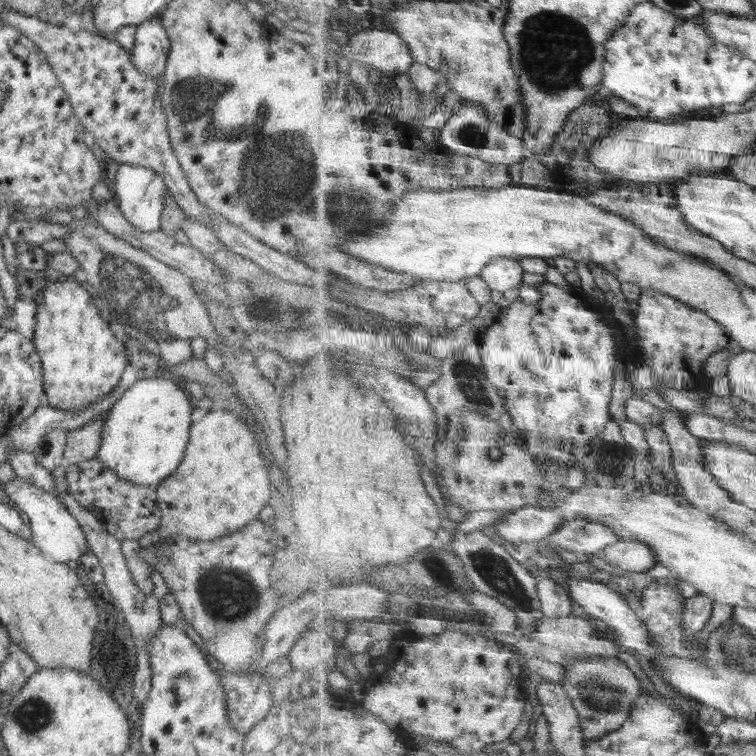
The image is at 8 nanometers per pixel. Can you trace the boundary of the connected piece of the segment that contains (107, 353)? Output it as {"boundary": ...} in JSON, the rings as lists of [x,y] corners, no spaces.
{"boundary":[[[72,278],[66,282],[54,282],[42,290],[42,302],[37,304],[36,323],[33,342],[41,360],[43,372],[43,389],[48,397],[48,403],[56,410],[76,412],[90,408],[90,404],[104,398],[121,382],[120,377],[124,366],[131,358],[126,345],[118,342],[109,323],[114,319],[111,307],[104,313],[99,313],[93,303],[93,298]]]}

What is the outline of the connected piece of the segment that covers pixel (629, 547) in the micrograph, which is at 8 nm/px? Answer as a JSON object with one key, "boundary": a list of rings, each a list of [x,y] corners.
{"boundary":[[[620,540],[601,551],[599,556],[602,562],[610,564],[610,568],[632,570],[634,575],[642,574],[659,564],[655,550],[639,540]]]}

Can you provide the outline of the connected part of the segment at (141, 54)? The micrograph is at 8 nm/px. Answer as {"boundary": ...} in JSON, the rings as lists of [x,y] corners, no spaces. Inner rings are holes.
{"boundary":[[[151,17],[136,26],[134,46],[130,50],[133,65],[140,72],[157,79],[165,72],[170,47],[171,42],[161,19]]]}

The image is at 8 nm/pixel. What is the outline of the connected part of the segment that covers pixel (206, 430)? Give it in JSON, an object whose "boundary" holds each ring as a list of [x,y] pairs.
{"boundary":[[[213,408],[190,427],[188,444],[178,468],[156,486],[161,516],[158,528],[170,536],[181,534],[190,540],[211,541],[242,530],[271,503],[270,474],[260,452],[258,434],[230,411]]]}

